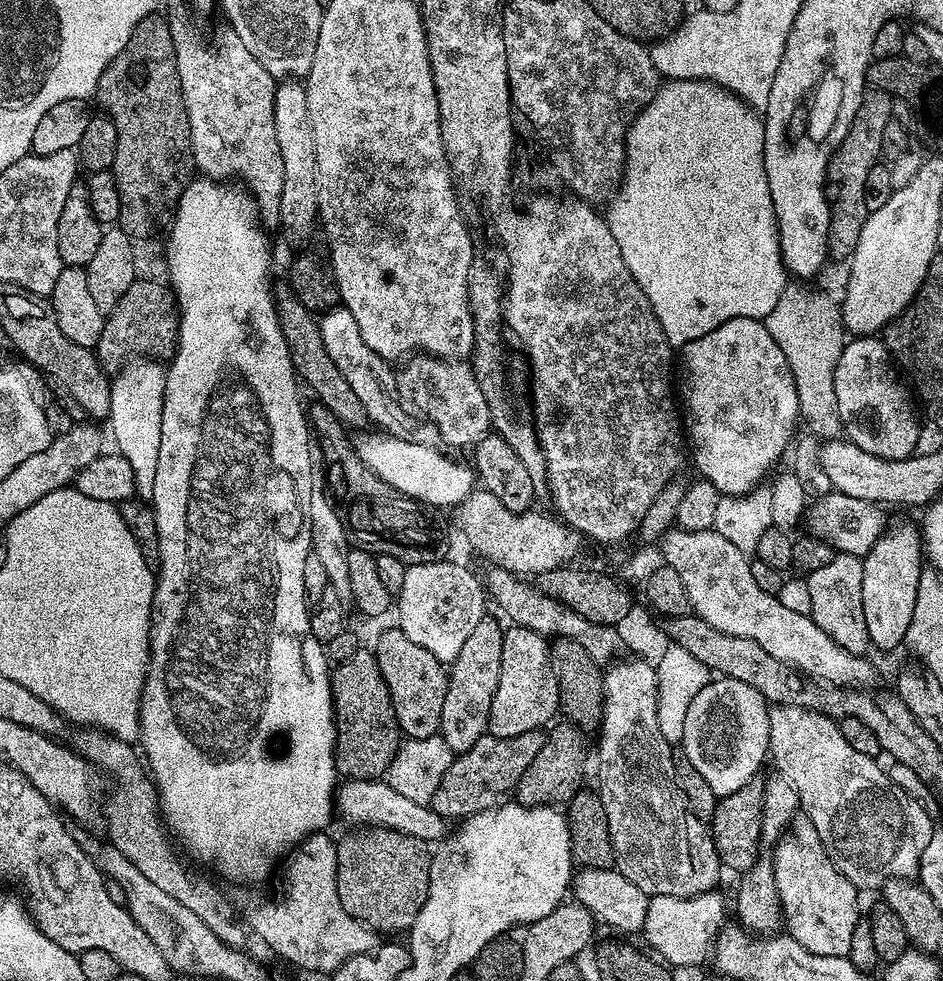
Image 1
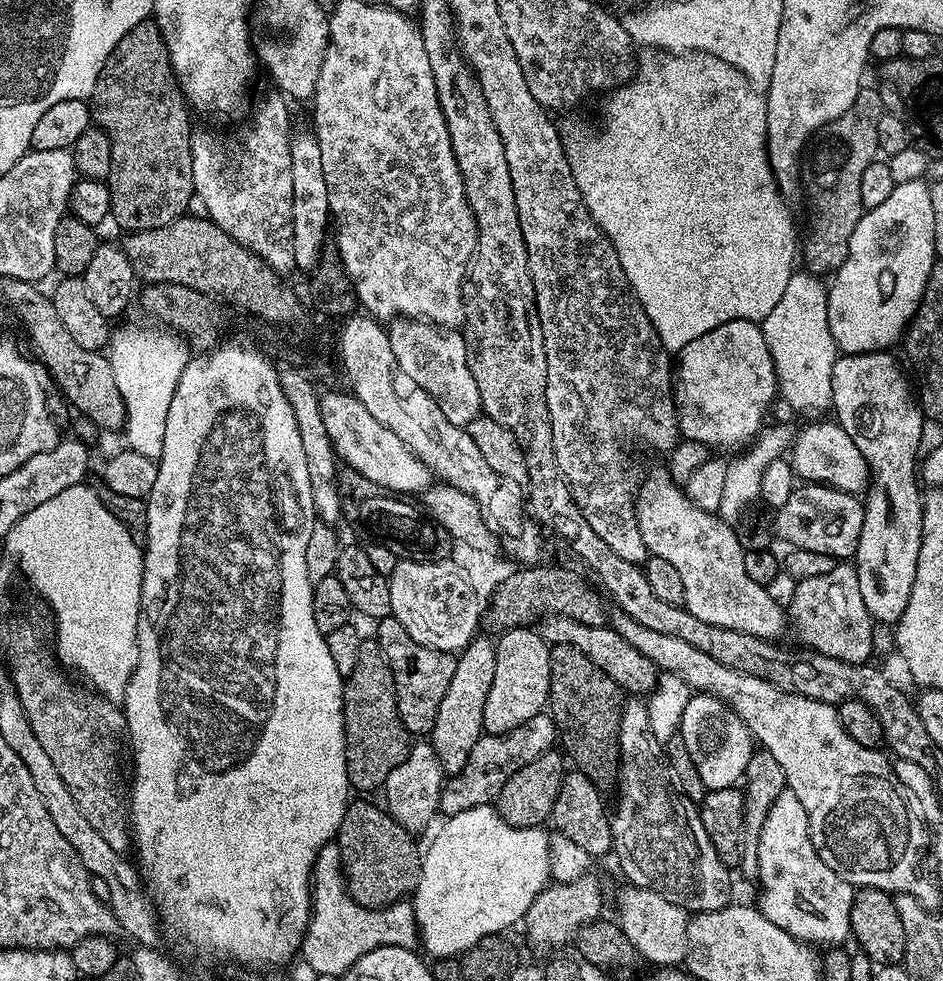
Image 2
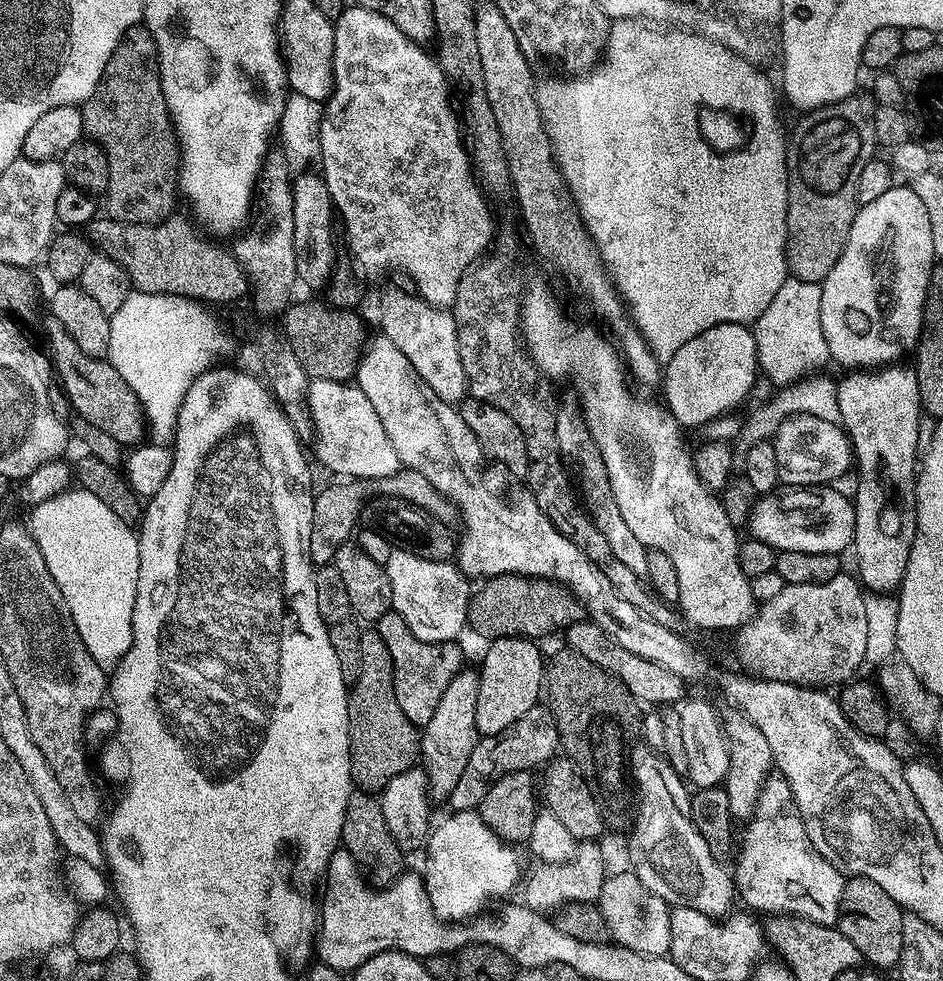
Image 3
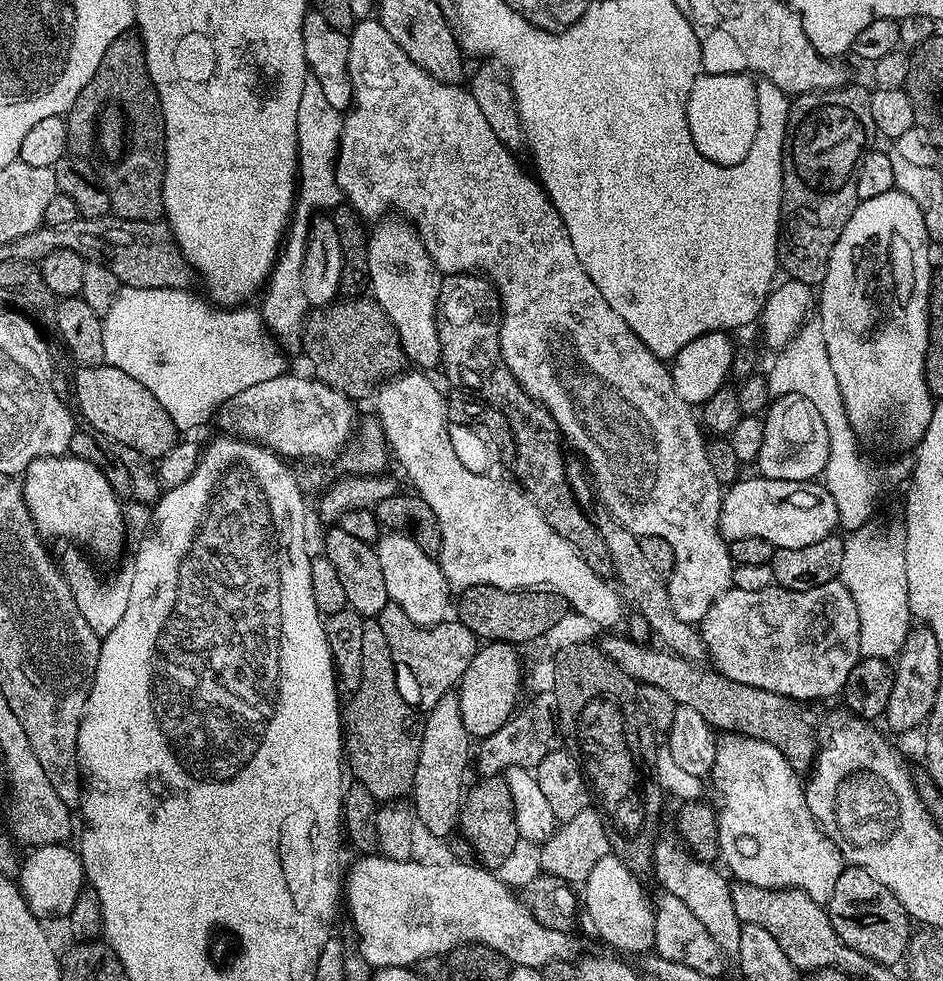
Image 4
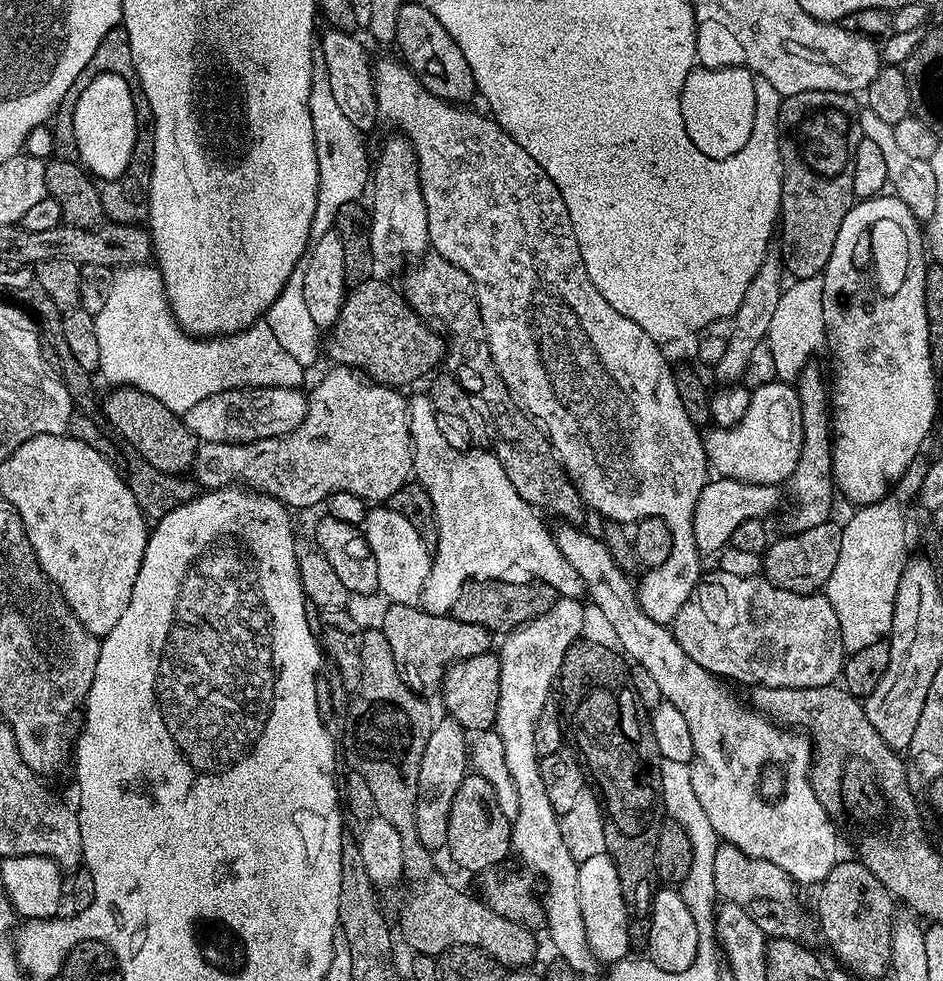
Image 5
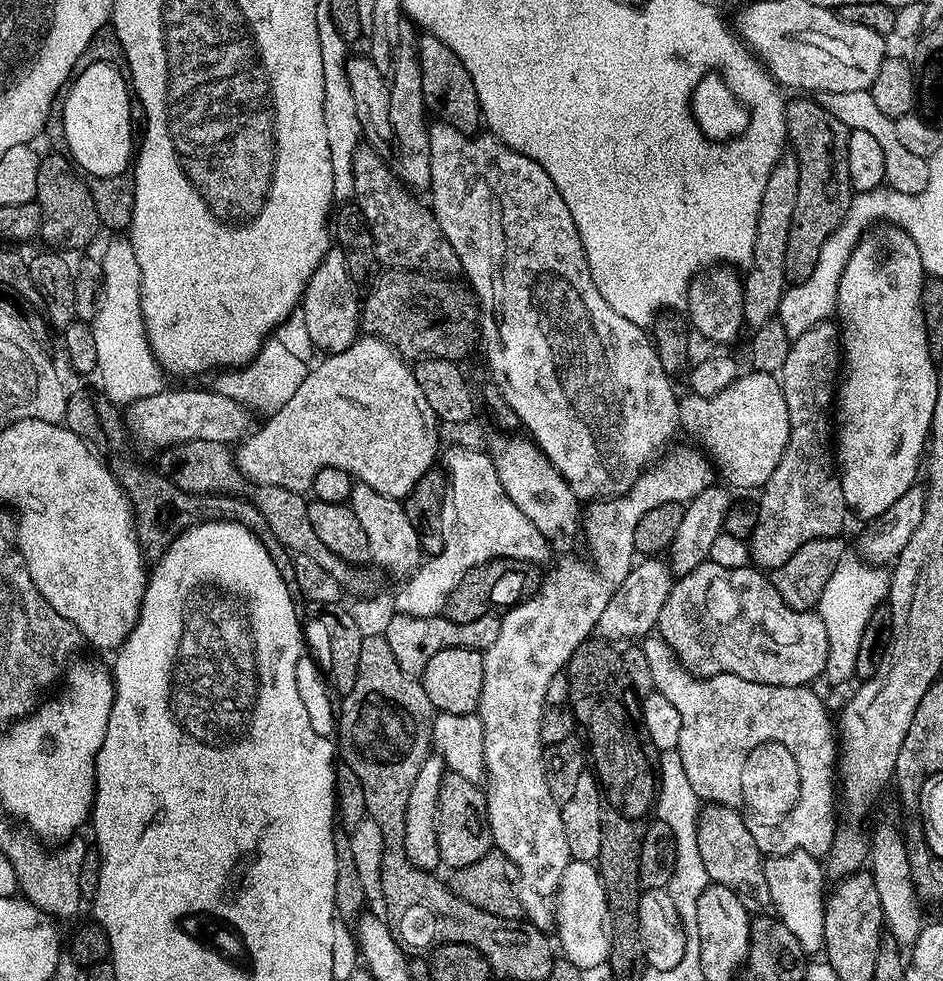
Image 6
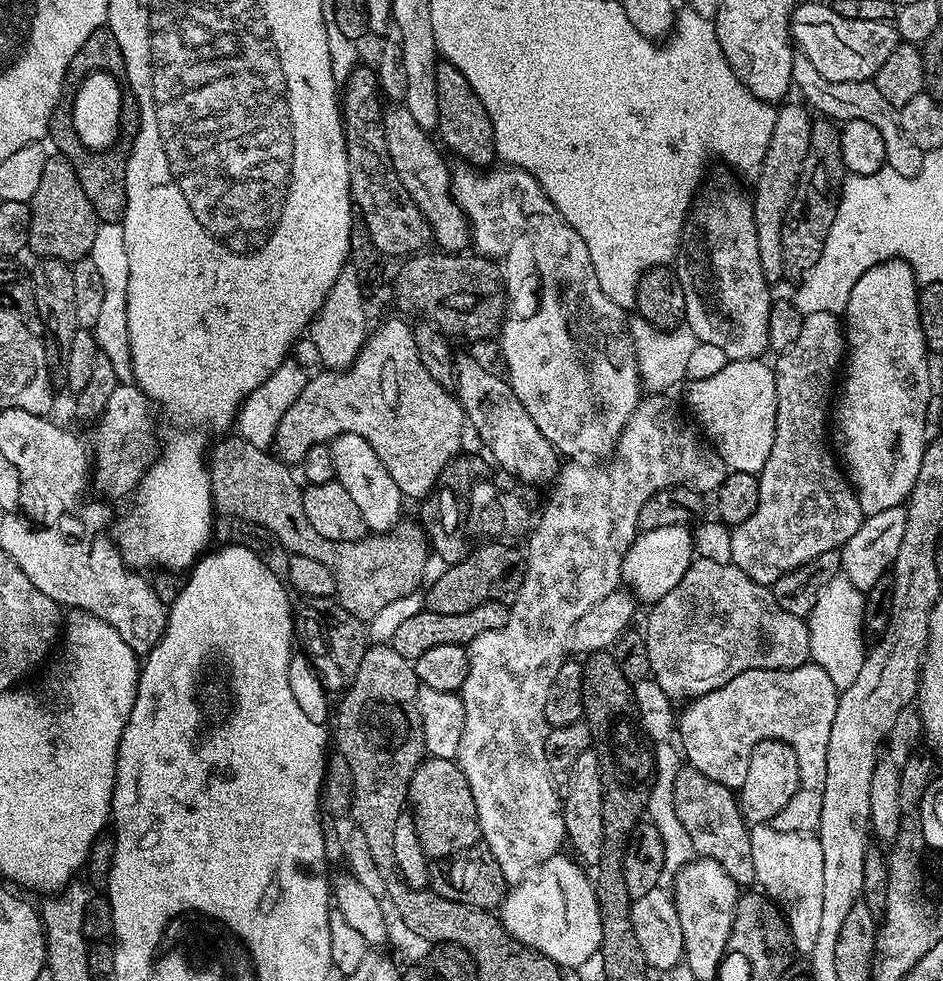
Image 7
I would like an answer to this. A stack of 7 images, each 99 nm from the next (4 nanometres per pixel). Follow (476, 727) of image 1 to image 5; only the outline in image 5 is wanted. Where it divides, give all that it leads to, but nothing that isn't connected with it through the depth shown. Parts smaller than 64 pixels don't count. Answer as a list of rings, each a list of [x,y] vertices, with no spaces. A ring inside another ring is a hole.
[[[451,718],[437,719],[432,726],[430,742],[422,750],[422,762],[418,770],[418,802],[416,803],[416,829],[420,845],[426,850],[443,849],[448,843],[450,826],[450,806],[458,786],[462,786],[466,769],[470,762],[466,751],[466,732],[457,720]],[[465,736],[465,740],[464,740]]]

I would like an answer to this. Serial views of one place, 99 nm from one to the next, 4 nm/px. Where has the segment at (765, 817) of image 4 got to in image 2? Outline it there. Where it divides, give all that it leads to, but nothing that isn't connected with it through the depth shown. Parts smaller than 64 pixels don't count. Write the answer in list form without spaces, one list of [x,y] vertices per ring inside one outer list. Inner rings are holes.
[[[785,790],[778,794],[774,806],[770,806],[770,814],[766,814],[758,842],[758,874],[758,907],[774,926],[786,930],[795,940],[813,945],[840,946],[844,939],[849,939],[853,885],[834,874],[818,858],[810,838],[806,810],[793,792]]]

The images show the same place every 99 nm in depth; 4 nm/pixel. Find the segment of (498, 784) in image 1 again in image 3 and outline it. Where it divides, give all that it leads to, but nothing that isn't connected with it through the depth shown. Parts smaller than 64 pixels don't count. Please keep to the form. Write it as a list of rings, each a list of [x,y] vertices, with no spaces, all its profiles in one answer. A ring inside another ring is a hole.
[[[537,706],[526,710],[514,726],[510,726],[497,736],[480,736],[470,762],[466,762],[466,770],[462,770],[462,778],[458,778],[458,786],[450,794],[447,803],[451,811],[473,811],[479,809],[482,798],[486,798],[491,781],[498,780],[508,772],[527,772],[547,765],[548,761],[557,755],[560,748],[558,726],[548,706]]]

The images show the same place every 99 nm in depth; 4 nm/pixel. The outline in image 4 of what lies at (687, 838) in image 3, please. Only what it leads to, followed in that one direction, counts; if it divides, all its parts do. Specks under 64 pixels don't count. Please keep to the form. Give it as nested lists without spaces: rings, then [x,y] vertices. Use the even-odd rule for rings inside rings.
[[[675,835],[657,839],[652,850],[652,872],[661,884],[664,892],[674,894],[674,898],[682,898],[686,902],[686,910],[706,926],[706,934],[714,938],[721,957],[728,962],[738,961],[738,938],[740,937],[740,919],[734,914],[734,902],[729,881],[724,881],[723,871],[715,872],[711,863],[699,860],[689,852]]]

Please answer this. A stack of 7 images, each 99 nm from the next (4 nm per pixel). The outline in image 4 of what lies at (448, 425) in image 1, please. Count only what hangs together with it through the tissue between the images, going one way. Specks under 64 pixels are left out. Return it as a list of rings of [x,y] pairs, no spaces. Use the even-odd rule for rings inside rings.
[[[384,218],[368,238],[370,258],[370,296],[386,312],[397,331],[404,355],[417,369],[429,370],[441,363],[440,339],[436,329],[436,317],[440,302],[438,269],[426,250],[424,240],[407,219]]]

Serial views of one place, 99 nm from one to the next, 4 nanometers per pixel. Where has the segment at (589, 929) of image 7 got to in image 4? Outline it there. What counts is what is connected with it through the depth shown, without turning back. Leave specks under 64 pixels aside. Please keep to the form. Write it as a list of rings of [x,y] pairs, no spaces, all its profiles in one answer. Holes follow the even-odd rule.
[[[611,854],[602,858],[594,870],[590,870],[588,879],[582,885],[582,908],[588,911],[596,932],[612,948],[620,952],[653,951],[654,942],[654,914],[653,901],[648,900],[644,893],[641,877],[635,876],[616,856]]]

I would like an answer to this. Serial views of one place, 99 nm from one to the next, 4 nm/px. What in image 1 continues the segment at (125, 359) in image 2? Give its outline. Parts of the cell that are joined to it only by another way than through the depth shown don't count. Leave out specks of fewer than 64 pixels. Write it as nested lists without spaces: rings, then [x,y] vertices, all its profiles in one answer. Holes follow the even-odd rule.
[[[136,358],[125,363],[111,381],[110,425],[116,439],[115,451],[130,462],[136,475],[136,496],[151,501],[154,490],[154,474],[158,466],[158,446],[162,446],[162,406],[164,405],[164,381],[166,368],[155,364],[152,358]]]

